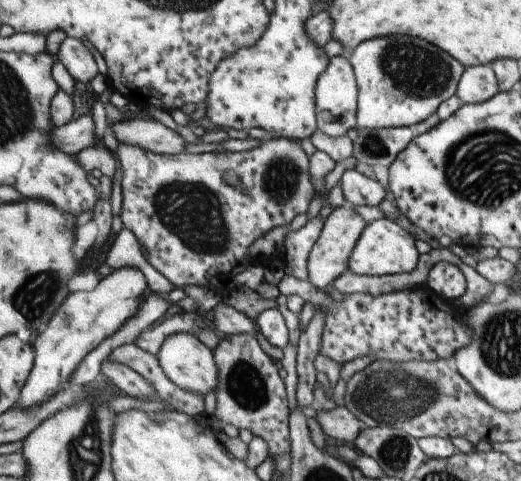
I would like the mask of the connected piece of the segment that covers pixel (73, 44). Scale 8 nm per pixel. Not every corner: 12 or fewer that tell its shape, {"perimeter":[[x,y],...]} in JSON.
{"perimeter":[[66,37],[57,60],[78,82],[96,74],[94,56],[79,38]]}

